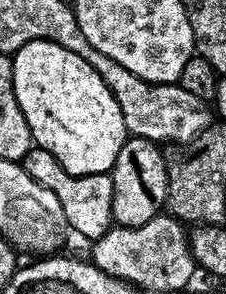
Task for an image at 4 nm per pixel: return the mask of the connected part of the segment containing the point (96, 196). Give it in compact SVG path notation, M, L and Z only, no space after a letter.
M37 146L31 147L30 153L21 160L25 172L40 186L52 190L56 198L60 198L60 210L64 210L64 218L71 229L74 228L82 236L87 236L90 242L100 239L110 231L114 215L112 214L112 178L110 172L100 174L84 174L73 176L48 150Z

